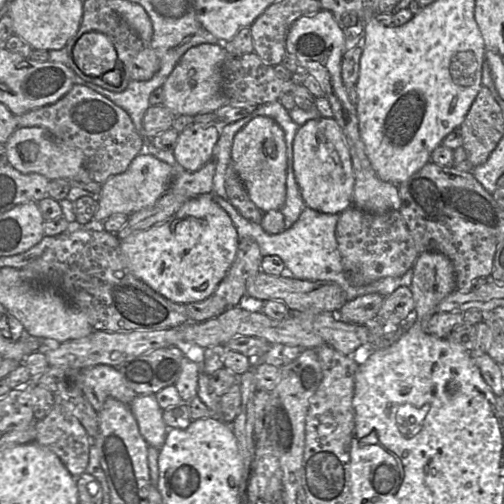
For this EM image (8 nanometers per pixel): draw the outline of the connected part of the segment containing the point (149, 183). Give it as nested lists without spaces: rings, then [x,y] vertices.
[[[144,150],[132,160],[124,173],[110,177],[102,185],[98,210],[93,220],[104,222],[115,214],[130,216],[137,211],[154,205],[167,191],[178,170],[180,170],[178,167],[171,166]]]

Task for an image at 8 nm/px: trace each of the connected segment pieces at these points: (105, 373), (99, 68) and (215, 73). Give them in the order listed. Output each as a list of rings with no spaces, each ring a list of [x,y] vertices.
[[[99,364],[82,369],[83,393],[92,407],[98,412],[105,400],[113,397],[130,406],[138,395],[128,387],[117,368]]]
[[[84,33],[73,48],[73,58],[80,70],[101,77],[115,67],[117,52],[112,41],[103,33]]]
[[[199,44],[188,49],[163,85],[163,106],[175,116],[194,117],[202,113],[215,113],[228,104],[228,99],[222,90],[222,66],[226,54],[225,47],[218,44]]]

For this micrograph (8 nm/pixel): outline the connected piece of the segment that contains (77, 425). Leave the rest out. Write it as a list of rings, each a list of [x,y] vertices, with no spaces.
[[[54,395],[51,411],[43,419],[35,421],[36,439],[34,442],[49,448],[54,452],[70,474],[76,478],[81,476],[88,465],[91,439],[85,428],[75,416],[75,405],[67,397]]]

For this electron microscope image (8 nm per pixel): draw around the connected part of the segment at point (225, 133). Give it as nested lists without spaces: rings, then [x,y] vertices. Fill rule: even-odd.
[[[279,100],[258,106],[250,115],[234,123],[220,126],[220,137],[214,151],[216,167],[213,178],[212,196],[214,201],[231,218],[239,239],[251,238],[254,240],[259,246],[262,257],[272,255],[280,257],[285,264],[285,272],[281,275],[289,275],[300,280],[335,282],[344,290],[348,301],[370,293],[378,293],[386,297],[398,287],[406,286],[410,288],[412,268],[400,277],[385,277],[364,286],[353,286],[348,281],[344,273],[341,255],[335,237],[336,225],[340,214],[325,214],[306,207],[295,179],[293,170],[293,141],[298,128],[299,126],[291,119],[289,112],[282,106]],[[259,116],[265,116],[275,120],[285,135],[287,152],[286,199],[280,209],[284,216],[285,230],[278,234],[268,234],[260,224],[244,218],[227,200],[225,189],[225,174],[227,167],[231,163],[231,149],[234,137],[245,125]]]

